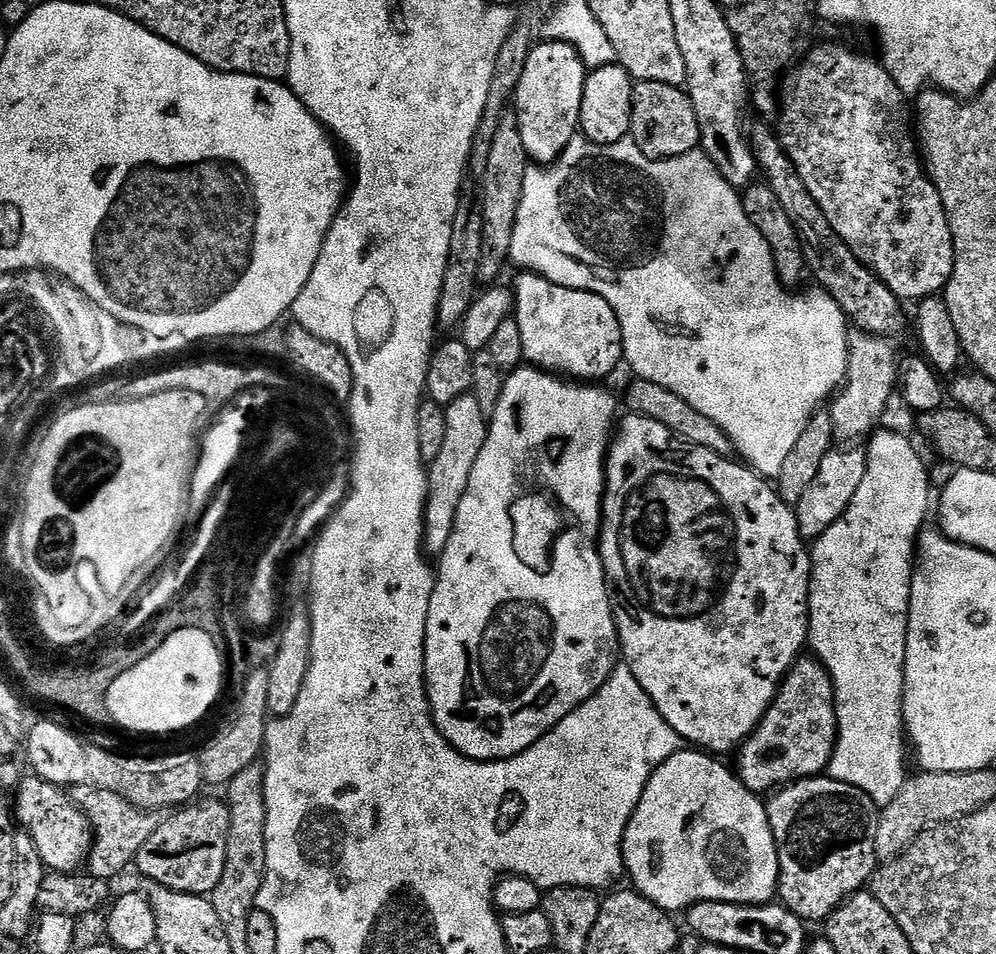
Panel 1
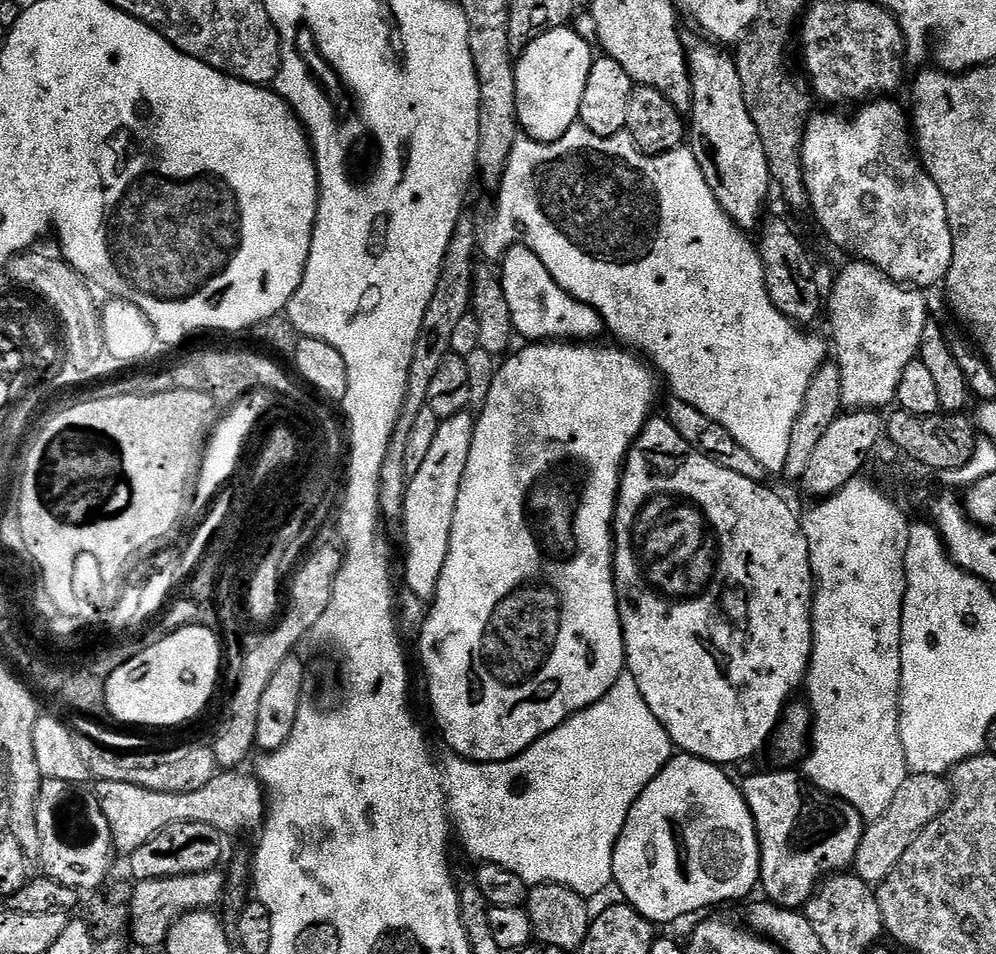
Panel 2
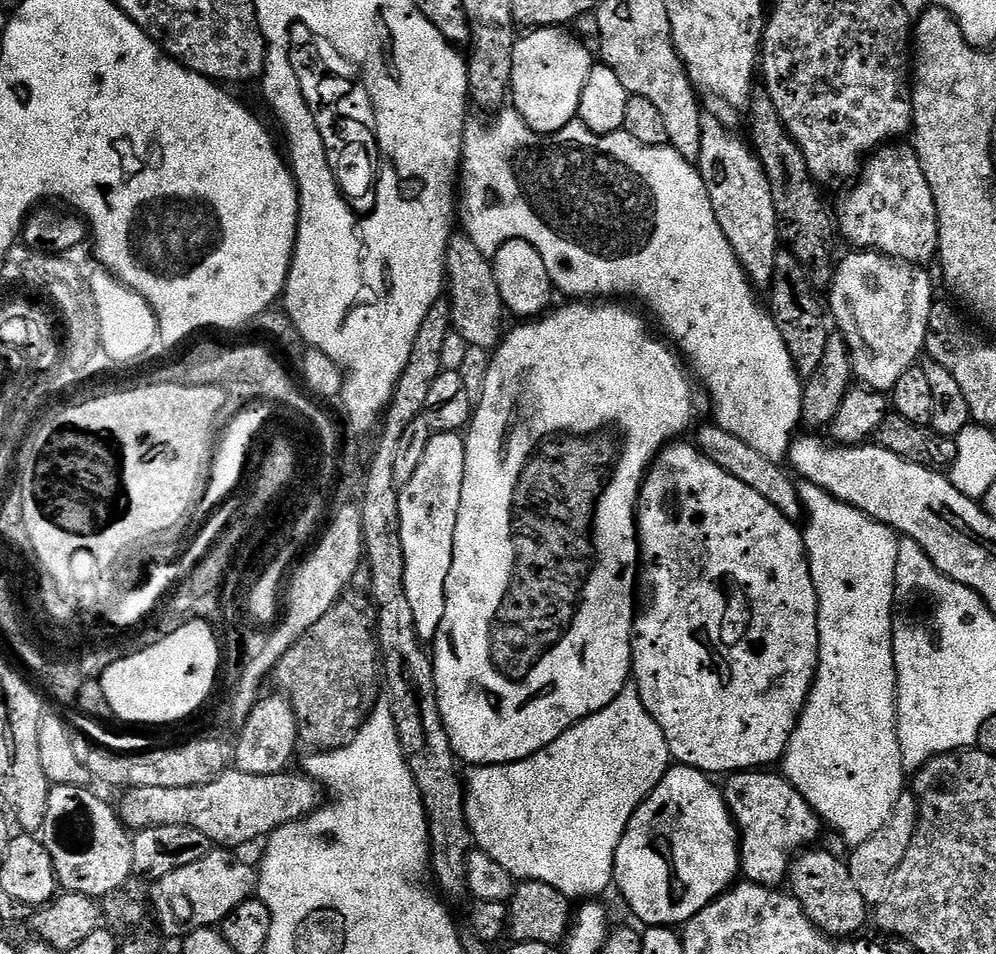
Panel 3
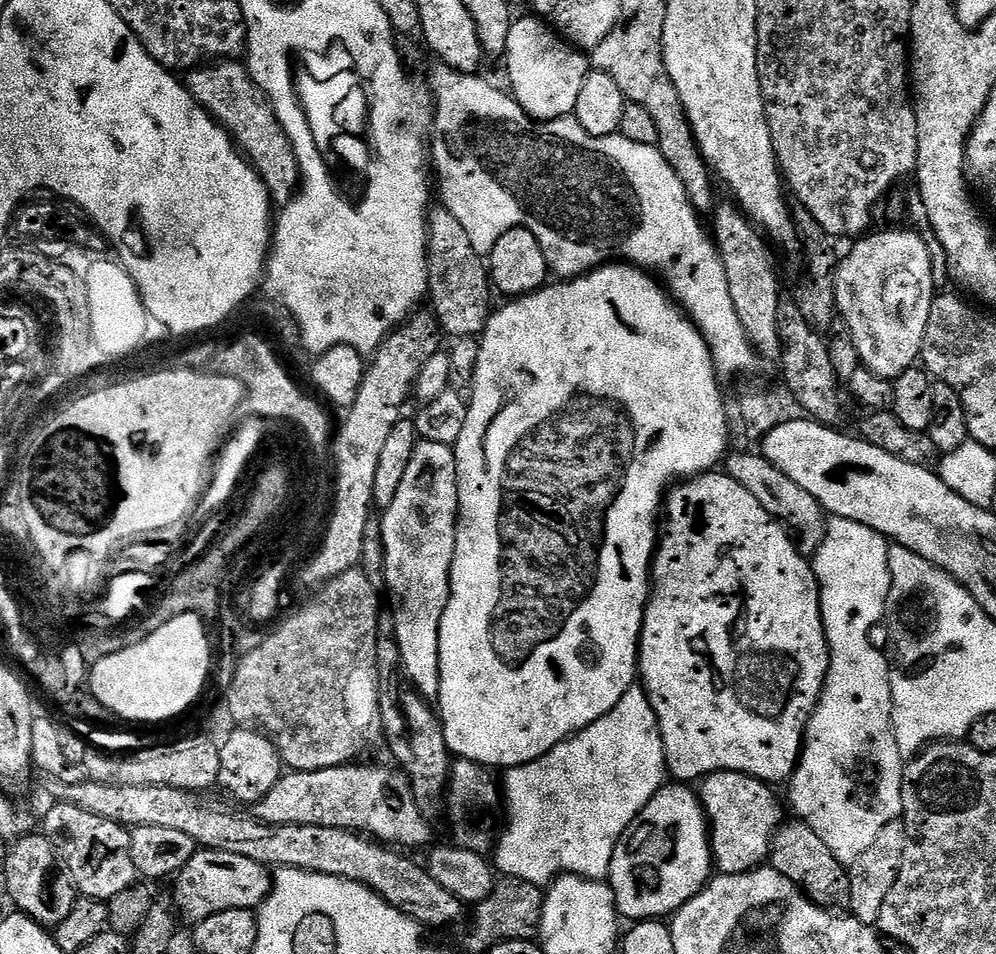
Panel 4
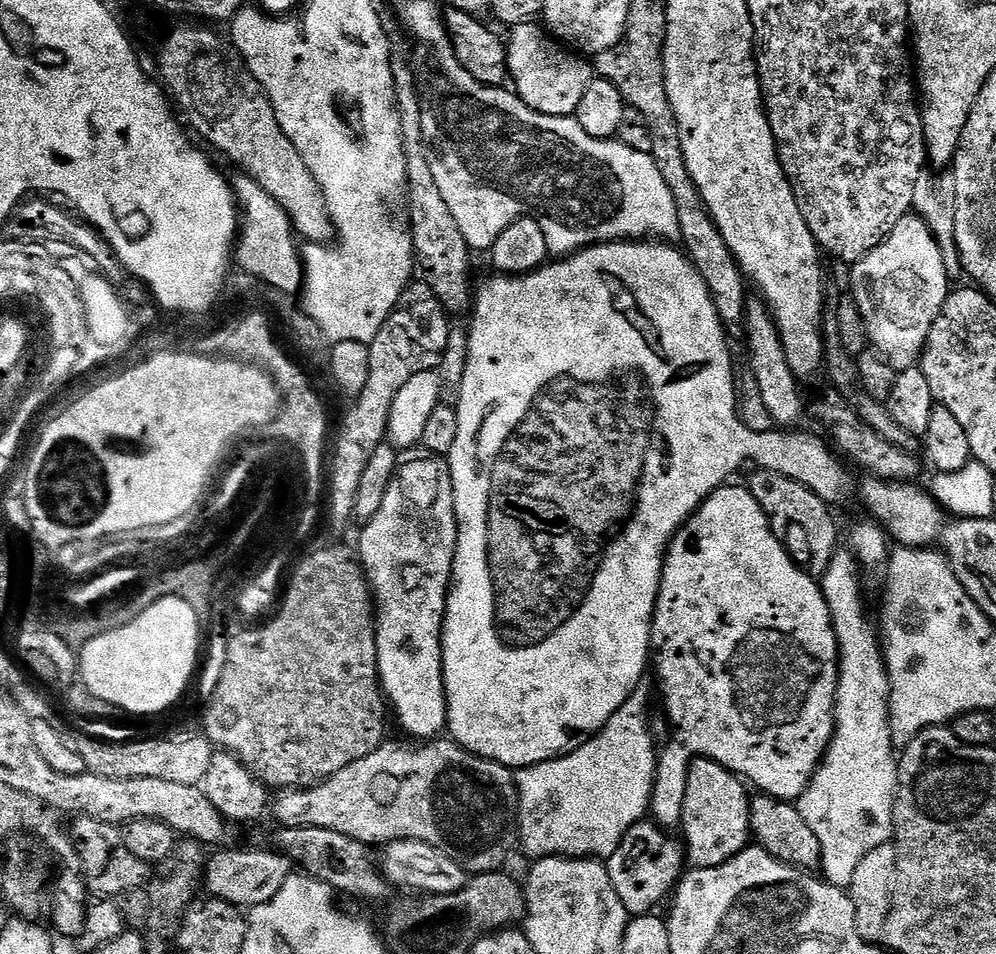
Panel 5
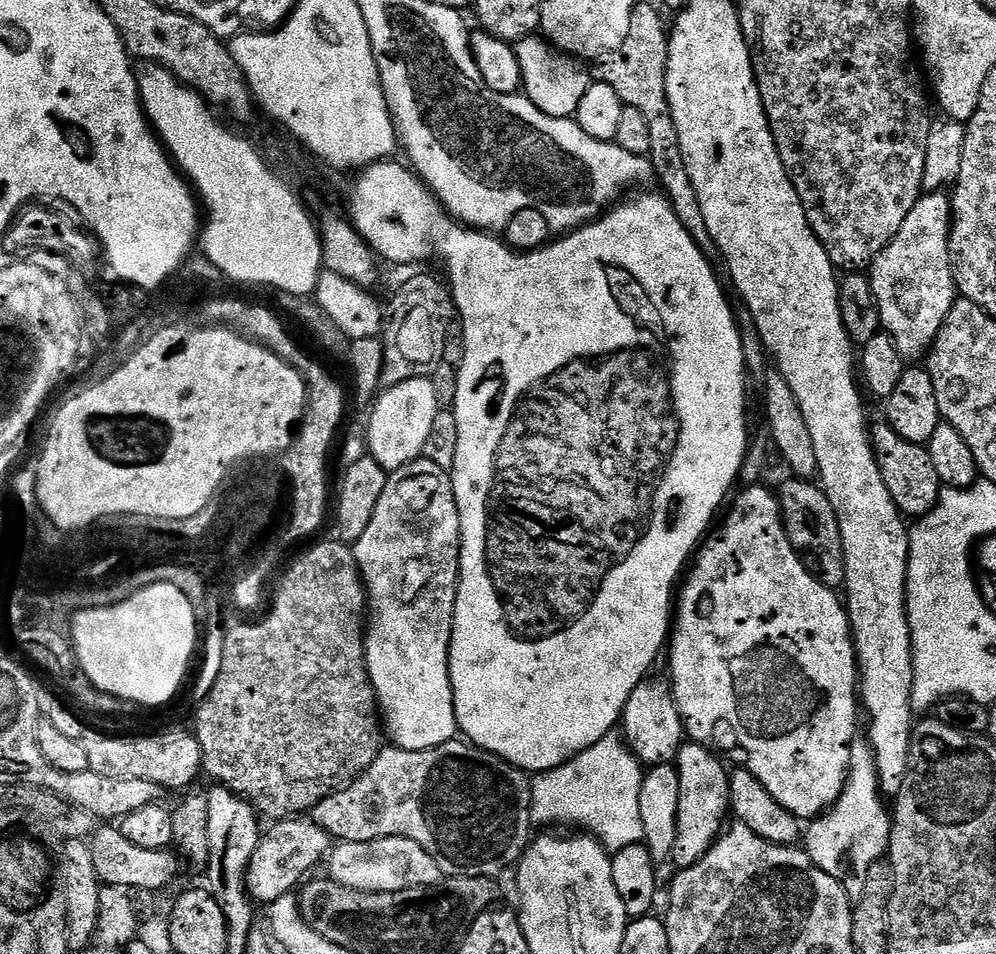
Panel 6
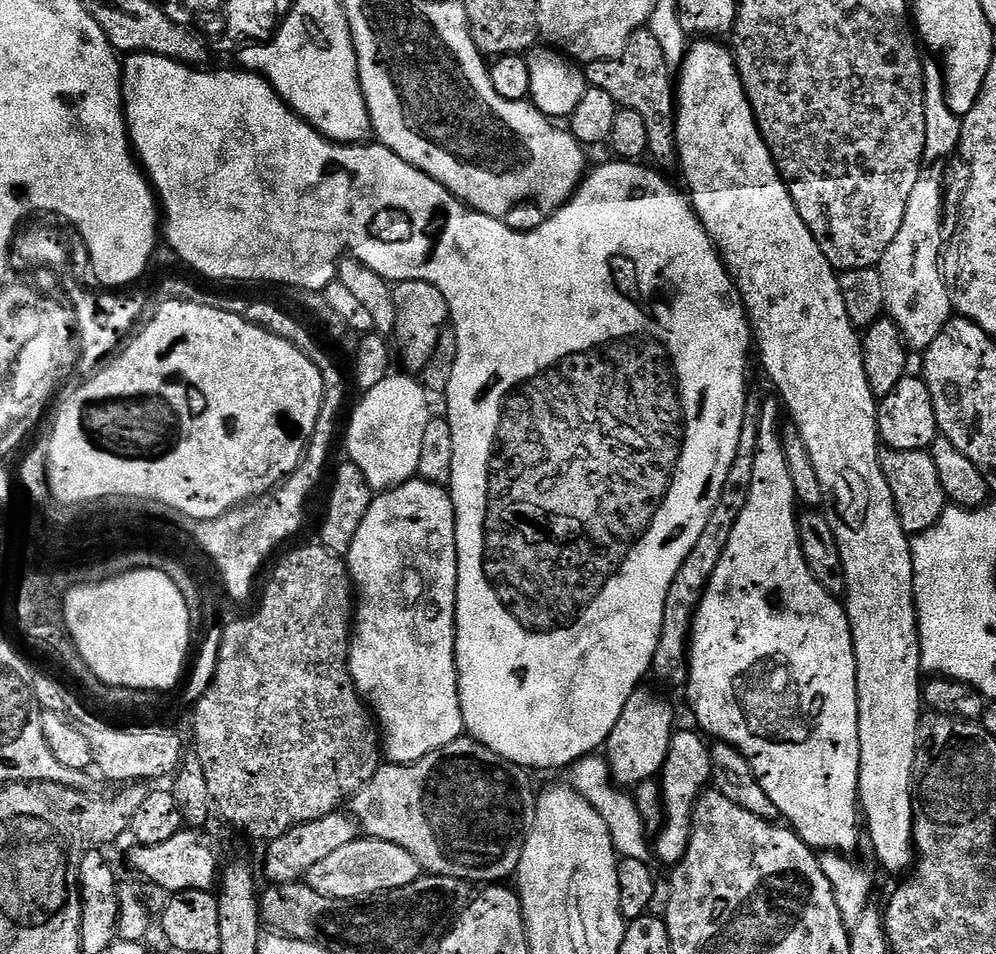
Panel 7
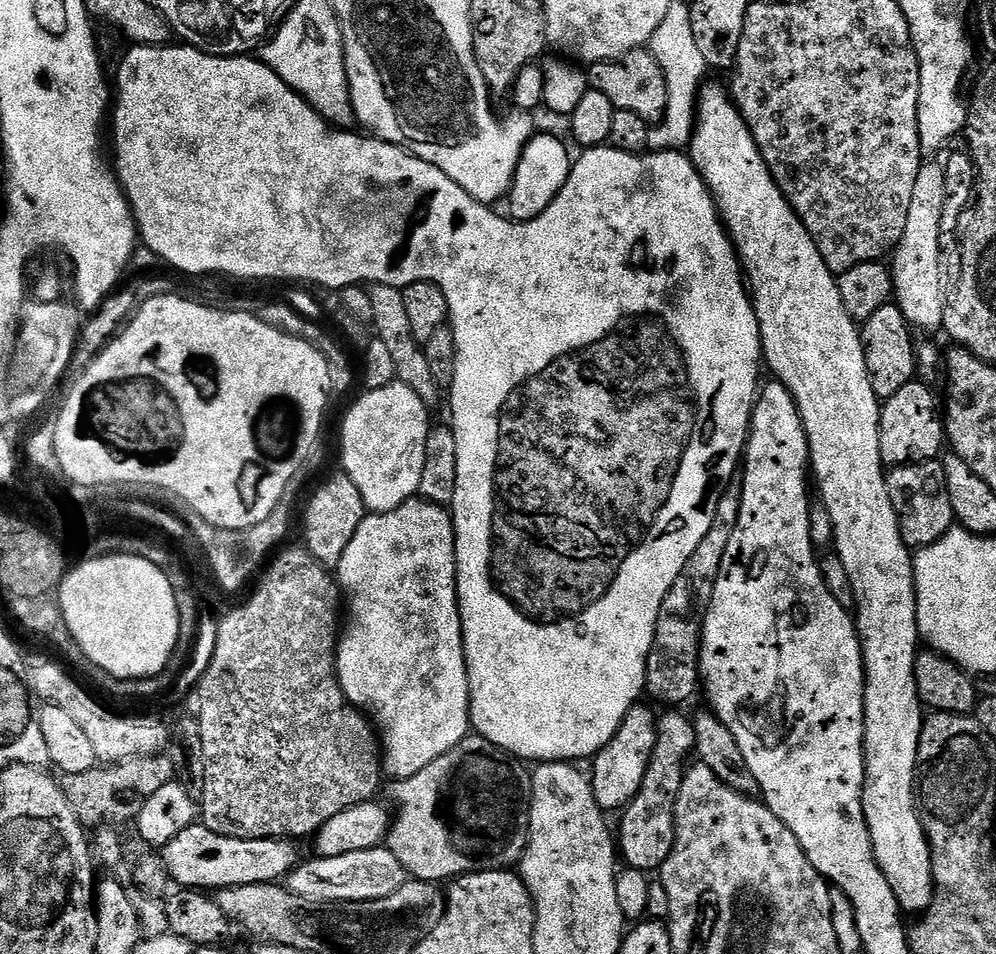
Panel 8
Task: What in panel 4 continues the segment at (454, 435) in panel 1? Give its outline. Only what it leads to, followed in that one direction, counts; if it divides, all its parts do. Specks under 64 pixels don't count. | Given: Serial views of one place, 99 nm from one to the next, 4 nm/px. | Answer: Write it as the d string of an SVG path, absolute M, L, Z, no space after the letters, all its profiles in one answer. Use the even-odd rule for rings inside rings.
M420 440L414 450L414 458L410 458L410 466L406 466L406 475L402 477L402 482L398 485L398 494L394 494L394 502L383 509L382 519L380 520L380 533L384 543L384 579L383 583L388 584L392 591L392 596L396 599L396 641L400 651L400 661L404 663L404 672L408 675L412 685L417 692L425 698L436 698L440 694L440 623L442 614L448 605L448 595L450 594L450 574L452 573L452 563L454 562L454 550L456 549L456 522L460 515L460 499L458 498L458 474L456 473L456 454L453 445L443 444L442 442L430 442Z

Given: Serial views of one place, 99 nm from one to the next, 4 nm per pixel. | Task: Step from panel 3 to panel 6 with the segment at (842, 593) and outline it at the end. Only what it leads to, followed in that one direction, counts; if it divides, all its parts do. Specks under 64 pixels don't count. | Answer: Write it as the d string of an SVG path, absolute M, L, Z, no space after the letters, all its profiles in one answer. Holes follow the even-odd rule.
M864 742L853 743L848 780L844 783L842 794L827 812L809 823L812 824L809 828L807 825L802 836L802 847L814 866L837 880L850 897L860 897L862 886L866 886L866 870L885 859L892 833L892 818L884 803L886 800L880 790L871 747Z

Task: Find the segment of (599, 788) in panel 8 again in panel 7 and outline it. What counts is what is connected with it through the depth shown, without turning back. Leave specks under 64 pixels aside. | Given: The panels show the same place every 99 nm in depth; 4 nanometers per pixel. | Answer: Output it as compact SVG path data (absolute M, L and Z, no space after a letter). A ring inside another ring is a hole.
M646 688L636 689L626 700L621 717L608 736L604 754L612 779L617 785L630 788L632 784L657 777L664 768L666 754L669 753L674 725L674 712L671 706L656 693Z

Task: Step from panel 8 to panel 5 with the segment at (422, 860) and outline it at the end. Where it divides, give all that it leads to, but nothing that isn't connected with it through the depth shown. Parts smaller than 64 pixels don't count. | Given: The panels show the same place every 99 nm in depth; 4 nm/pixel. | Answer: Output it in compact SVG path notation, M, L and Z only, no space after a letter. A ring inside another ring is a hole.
M433 738L427 742L421 743L420 748L403 748L400 744L391 744L385 742L380 747L375 748L366 758L358 758L358 762L350 762L350 766L342 766L338 774L320 781L319 784L313 784L310 788L289 788L281 791L280 796L275 797L271 805L271 815L276 815L277 825L286 828L317 828L318 830L338 830L338 834L346 834L346 838L354 838L358 842L369 846L387 846L398 842L399 840L417 840L426 842L426 846L434 846L434 850L442 850L454 862L458 862L464 867L465 872L469 874L479 874L482 872L498 872L505 867L504 863L508 860L508 855L512 851L517 851L518 837L520 834L520 791L516 785L516 772L507 768L504 764L499 764L493 760L487 760L481 756L476 756L472 752L467 752L461 744L457 744L451 738Z

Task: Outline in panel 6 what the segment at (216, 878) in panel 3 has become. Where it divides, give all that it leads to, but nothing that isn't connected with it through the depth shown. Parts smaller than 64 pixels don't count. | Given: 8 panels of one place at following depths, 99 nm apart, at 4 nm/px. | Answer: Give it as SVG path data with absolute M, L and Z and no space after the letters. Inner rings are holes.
M280 818L273 824L276 825L274 825L269 832L267 829L267 831L261 835L260 845L254 852L254 856L249 860L247 874L247 889L250 896L254 901L264 906L273 904L278 898L287 896L293 890L299 889L301 885L305 883L306 877L312 874L307 874L307 872L312 872L319 864L321 867L321 865L325 863L326 857L329 855L330 849L334 844L328 832L322 830L322 826L315 824L311 818Z

